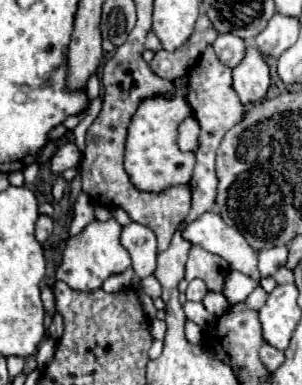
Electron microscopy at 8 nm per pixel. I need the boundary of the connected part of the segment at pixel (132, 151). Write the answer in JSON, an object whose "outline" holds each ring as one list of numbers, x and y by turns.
{"outline":[[188,74,176,78,172,84,172,96,158,94,142,100,128,126,124,168,130,182,142,192,164,192,170,186,188,186,196,164,194,152,182,152,178,148,178,126,184,118,192,116,188,102]]}

